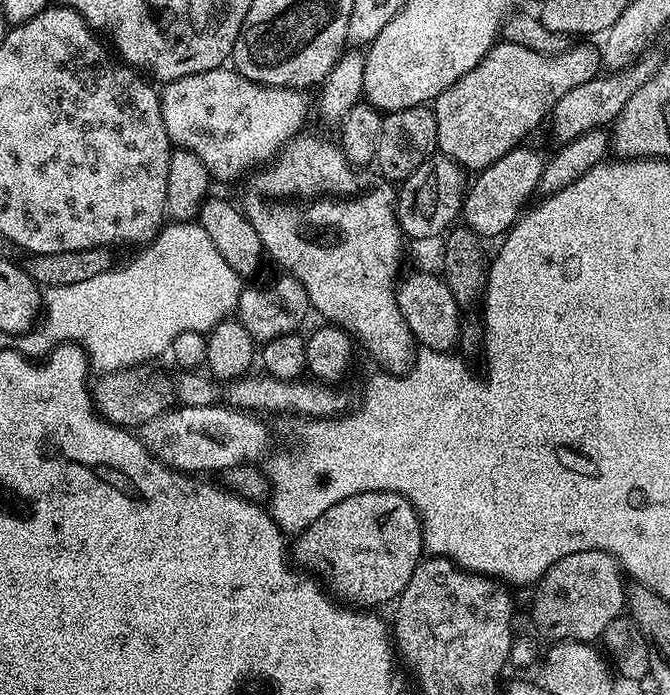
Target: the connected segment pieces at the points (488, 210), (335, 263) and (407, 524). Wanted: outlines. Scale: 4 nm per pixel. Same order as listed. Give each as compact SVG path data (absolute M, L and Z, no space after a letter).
M521 146L507 152L498 162L489 168L479 169L476 181L471 181L464 197L462 220L467 227L475 230L481 238L487 236L503 237L508 229L520 219L525 211L528 199L540 187L540 179L544 173L545 157L540 157L529 146Z
M301 134L295 136L293 140L289 140L288 143L280 149L275 159L265 163L259 170L253 171L243 183L244 182L244 204L242 203L244 216L250 222L250 226L254 226L254 230L258 230L258 238L262 242L265 253L267 253L269 257L272 255L273 258L284 267L281 269L283 269L287 275L293 276L298 282L302 282L302 286L306 290L306 294L312 303L311 311L315 313L315 315L317 312L318 315L325 316L325 318L328 319L325 321L327 321L329 325L344 329L345 332L355 337L359 343L361 340L373 358L384 367L381 369L383 369L385 373L400 376L403 372L409 372L410 369L412 369L412 364L416 360L418 344L416 340L413 339L406 322L403 321L396 302L396 286L394 285L394 281L398 276L396 270L400 266L400 240L402 241L402 233L400 231L400 224L396 221L396 198L398 192L394 187L393 181L384 179L383 176L372 170L357 170L346 158L344 149L340 147L339 143L332 141L331 144L328 140L319 140L316 136Z
M367 492L333 499L330 510L295 540L295 559L297 556L305 569L323 577L330 588L332 583L331 591L337 597L345 596L340 598L356 606L391 605L399 600L426 552L420 513L397 492Z

